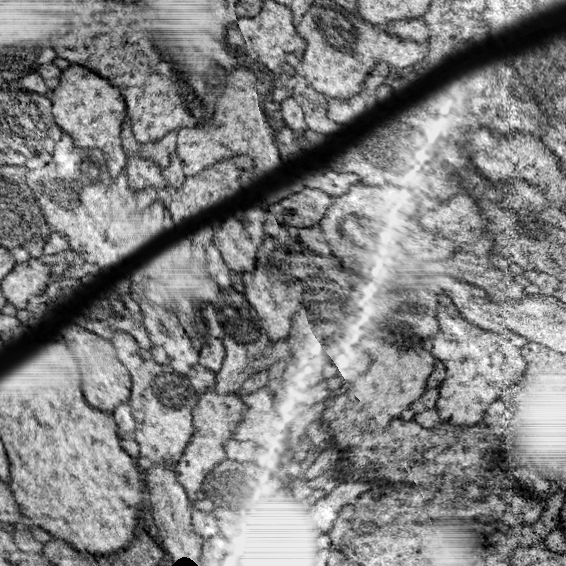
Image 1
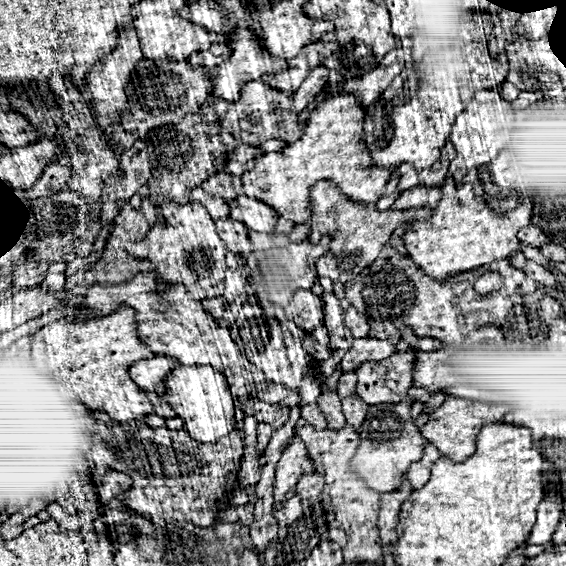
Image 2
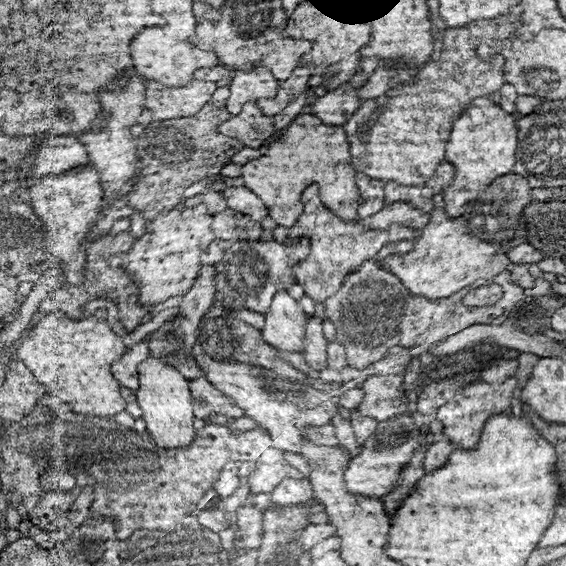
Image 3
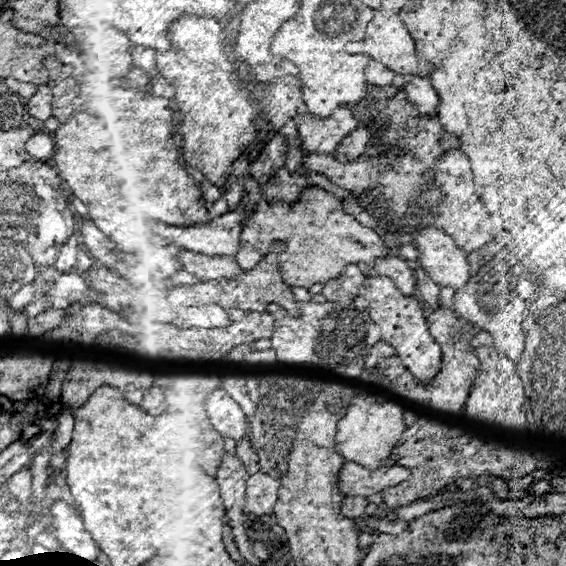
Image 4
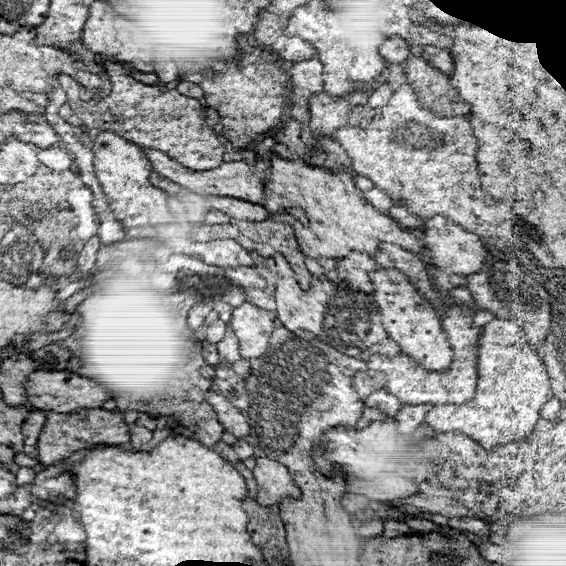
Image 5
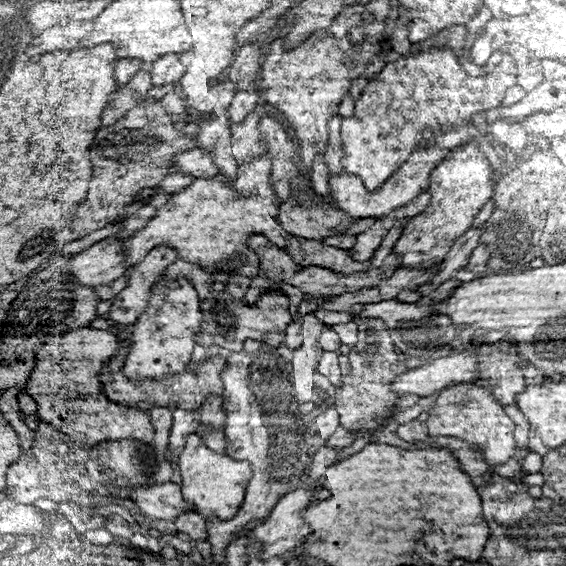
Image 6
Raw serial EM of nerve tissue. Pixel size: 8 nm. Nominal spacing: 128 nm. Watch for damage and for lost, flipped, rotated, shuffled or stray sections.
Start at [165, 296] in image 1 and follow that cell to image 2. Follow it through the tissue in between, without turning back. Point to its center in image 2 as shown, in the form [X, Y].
[369, 348]

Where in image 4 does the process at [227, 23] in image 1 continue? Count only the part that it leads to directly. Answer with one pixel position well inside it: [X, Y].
[259, 20]

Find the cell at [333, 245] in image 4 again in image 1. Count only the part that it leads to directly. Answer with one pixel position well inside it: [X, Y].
[240, 123]

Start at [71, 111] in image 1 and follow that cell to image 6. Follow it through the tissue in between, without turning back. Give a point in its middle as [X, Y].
[462, 187]

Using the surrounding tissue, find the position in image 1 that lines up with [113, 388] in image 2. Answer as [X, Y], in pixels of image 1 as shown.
[461, 389]

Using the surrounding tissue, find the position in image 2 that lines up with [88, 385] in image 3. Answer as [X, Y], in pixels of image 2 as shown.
[106, 386]

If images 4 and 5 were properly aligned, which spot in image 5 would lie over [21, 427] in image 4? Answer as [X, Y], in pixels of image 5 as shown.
[12, 476]

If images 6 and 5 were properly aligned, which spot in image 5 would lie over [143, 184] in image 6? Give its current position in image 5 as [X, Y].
[419, 182]

